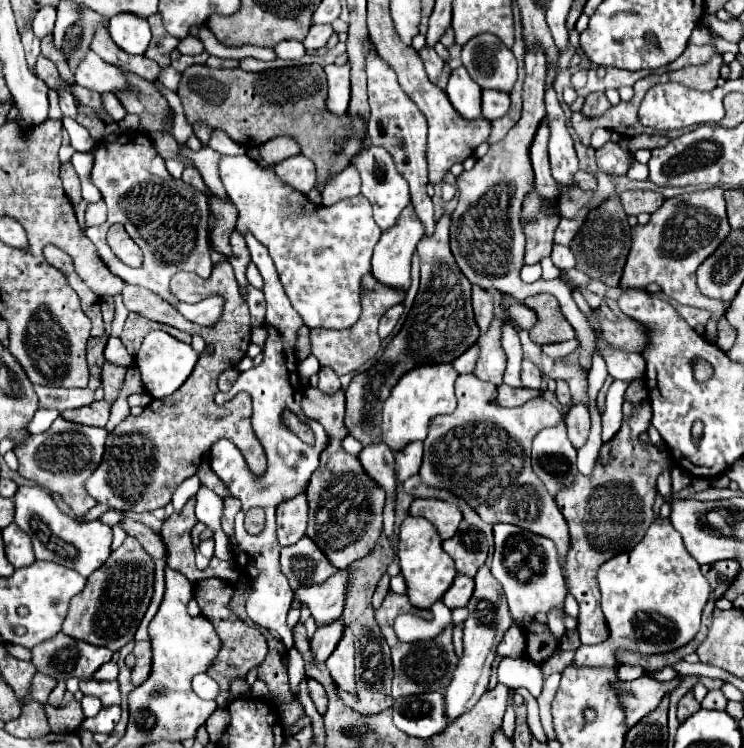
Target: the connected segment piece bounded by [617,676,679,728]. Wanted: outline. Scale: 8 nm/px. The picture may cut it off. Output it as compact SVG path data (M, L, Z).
M641 676L633 682L621 682L621 686L617 686L617 690L621 694L619 698L627 712L627 726L631 728L641 718L645 718L645 714L651 714L659 706L659 702L667 694L671 694L677 686L679 686L679 680L657 682L647 676Z

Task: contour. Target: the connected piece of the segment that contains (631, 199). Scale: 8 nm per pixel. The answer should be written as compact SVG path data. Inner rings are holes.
M627 190L627 192L621 192L619 194L619 200L621 200L623 210L629 216L631 214L637 216L641 212L653 214L665 202L665 198L659 192L651 192L651 190Z

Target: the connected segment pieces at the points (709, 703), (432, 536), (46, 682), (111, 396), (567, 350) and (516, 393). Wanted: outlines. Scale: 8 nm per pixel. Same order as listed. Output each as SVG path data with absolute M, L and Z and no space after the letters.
M721 690L707 692L705 700L701 702L701 708L705 710L725 710L725 706L727 706L727 698L721 694Z
M407 516L401 524L399 532L399 548L397 558L401 564L401 574L407 582L407 596L417 608L431 608L433 602L441 600L441 596L449 590L453 578L457 576L455 562L441 548L441 538L435 526L427 518Z
M37 672L33 676L33 680L31 680L31 698L37 700L37 702L41 702L41 704L45 704L47 698L49 698L49 694L51 694L51 690L55 688L55 684L57 682L53 678Z
M113 362L103 364L103 374L101 374L101 386L105 390L105 400L113 402L119 394L121 382L125 378L125 366L117 366Z
M573 338L573 340L559 342L559 344L545 344L545 346L543 346L543 352L555 360L555 358L569 356L577 346L579 346L579 340L577 340L577 338Z
M507 384L499 386L499 396L497 396L497 404L507 406L507 408L515 408L521 406L533 398L541 396L539 390L529 390L529 388L511 388Z

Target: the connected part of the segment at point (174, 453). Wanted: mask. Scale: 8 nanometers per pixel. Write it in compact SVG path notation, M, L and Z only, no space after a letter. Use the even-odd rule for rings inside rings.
M219 262L213 268L213 286L215 294L221 294L225 302L223 318L217 322L215 328L203 328L187 318L183 318L169 302L161 300L157 294L153 294L147 288L141 286L125 286L123 288L123 304L129 312L141 314L143 318L151 318L155 322L167 322L183 332L189 334L199 334L205 338L207 344L215 346L213 354L203 352L193 374L189 380L169 398L153 400L139 416L129 416L125 418L113 432L109 432L107 442L105 442L105 454L99 464L99 468L89 476L85 482L87 492L97 503L107 504L115 510L124 511L128 506L122 497L115 493L115 488L137 488L145 484L135 484L135 482L149 482L153 486L152 510L165 507L172 499L175 488L179 486L179 474L183 480L193 476L197 472L201 456L215 444L219 438L229 438L231 442L237 444L249 466L249 470L259 476L265 472L267 458L263 452L261 442L255 438L253 428L251 428L251 400L249 398L233 398L225 402L223 406L217 406L213 402L213 396L217 392L217 376L225 368L235 368L239 360L245 356L247 346L251 342L251 322L249 322L249 308L241 300L237 280L233 276L233 268L229 262ZM151 478L169 478L163 484L163 480L151 480ZM165 492L165 496L163 496ZM160 500L160 503L157 503Z

